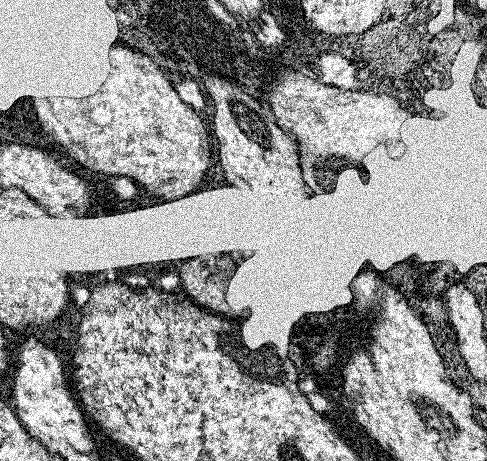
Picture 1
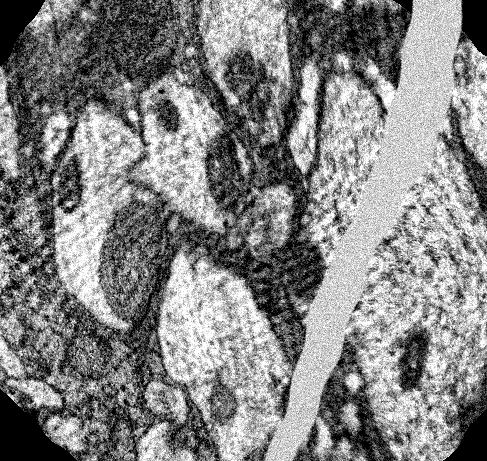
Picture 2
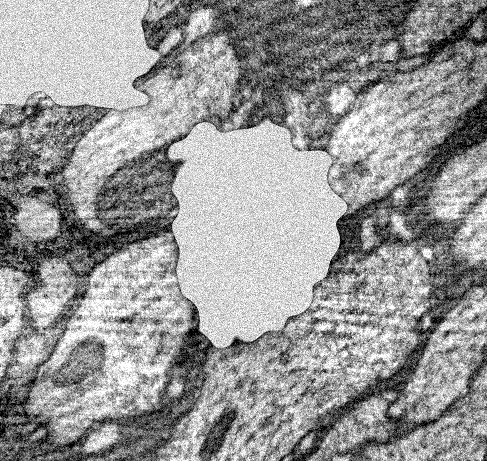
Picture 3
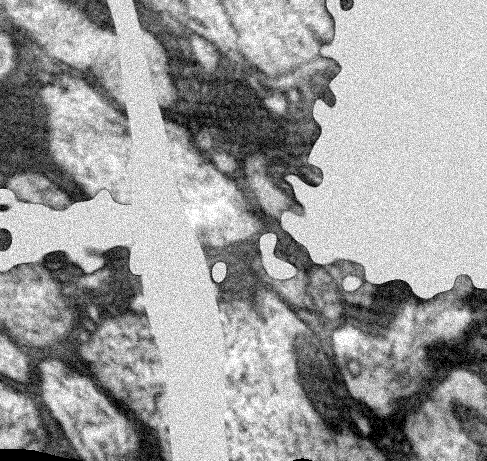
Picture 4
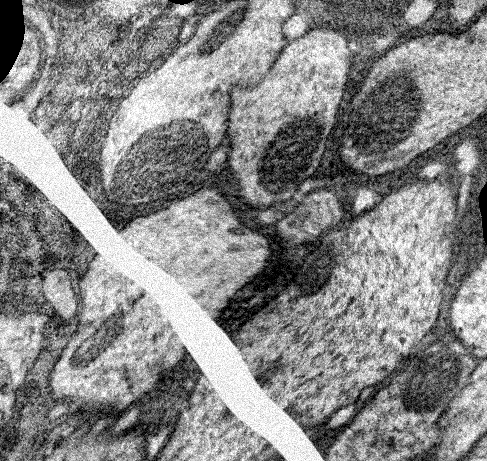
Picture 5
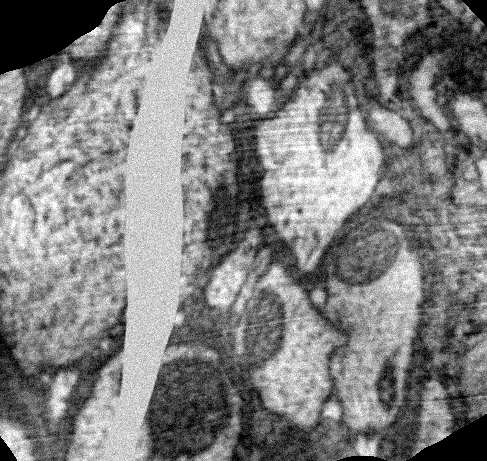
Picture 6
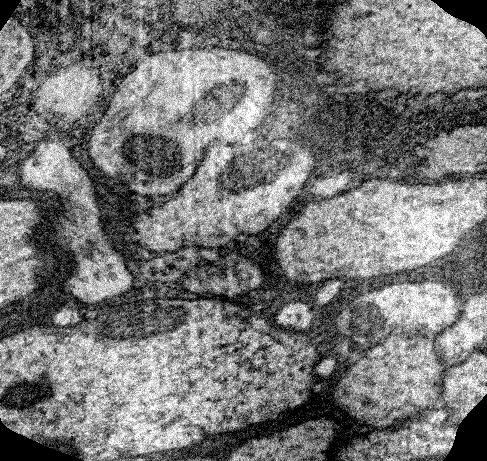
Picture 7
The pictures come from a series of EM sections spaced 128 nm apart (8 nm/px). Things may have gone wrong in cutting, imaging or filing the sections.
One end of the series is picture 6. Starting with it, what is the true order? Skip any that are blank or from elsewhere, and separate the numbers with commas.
6, 5, 2, 3, 1, 7, 4

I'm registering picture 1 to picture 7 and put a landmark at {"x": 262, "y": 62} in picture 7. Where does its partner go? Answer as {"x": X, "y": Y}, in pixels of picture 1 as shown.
{"x": 317, "y": 89}

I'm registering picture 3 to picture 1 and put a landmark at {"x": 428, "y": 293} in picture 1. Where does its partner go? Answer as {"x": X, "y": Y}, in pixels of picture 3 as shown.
{"x": 72, "y": 275}

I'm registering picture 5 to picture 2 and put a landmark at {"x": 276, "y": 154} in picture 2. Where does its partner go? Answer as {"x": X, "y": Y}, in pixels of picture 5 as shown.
{"x": 339, "y": 189}

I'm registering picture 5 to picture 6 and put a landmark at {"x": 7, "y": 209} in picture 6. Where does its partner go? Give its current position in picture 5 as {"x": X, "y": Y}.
{"x": 414, "y": 332}

